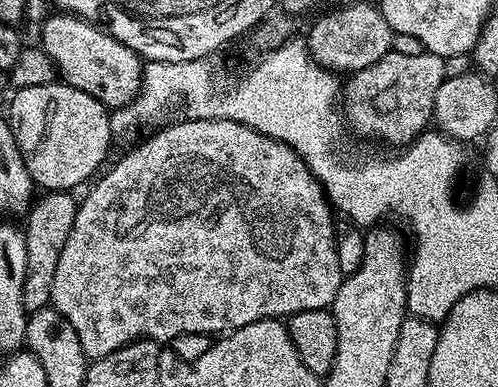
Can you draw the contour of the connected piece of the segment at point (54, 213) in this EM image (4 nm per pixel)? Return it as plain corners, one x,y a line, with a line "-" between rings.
45,191
40,195
42,197
39,198
38,201
34,200
32,204
30,204
27,210
27,216
24,218
26,221
23,221
23,228
25,230
25,242
27,243
27,279
23,279
23,307
28,314
46,308
46,306
48,306
51,302
51,283
55,283
55,267
59,267
59,255
67,243
67,235
71,235
71,227
75,227
75,215
77,214
77,207
79,204
78,198
73,198
74,194
69,191

